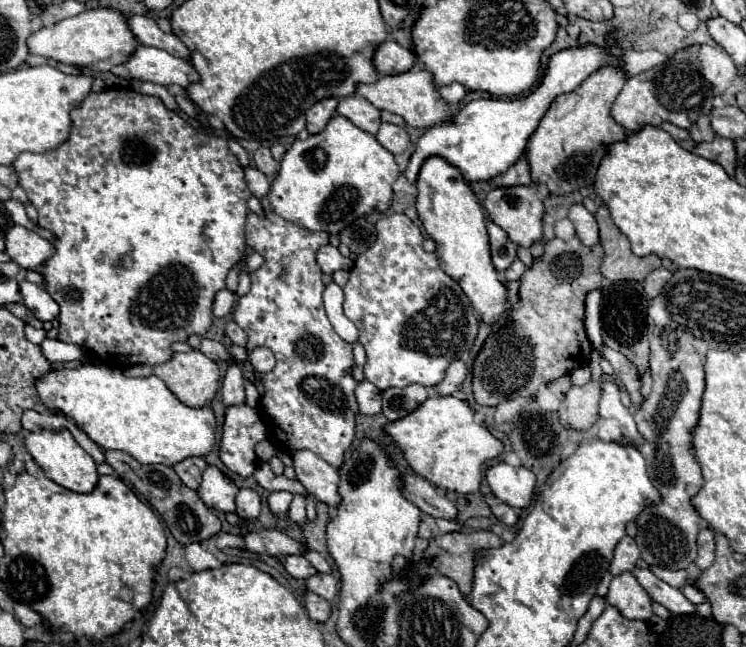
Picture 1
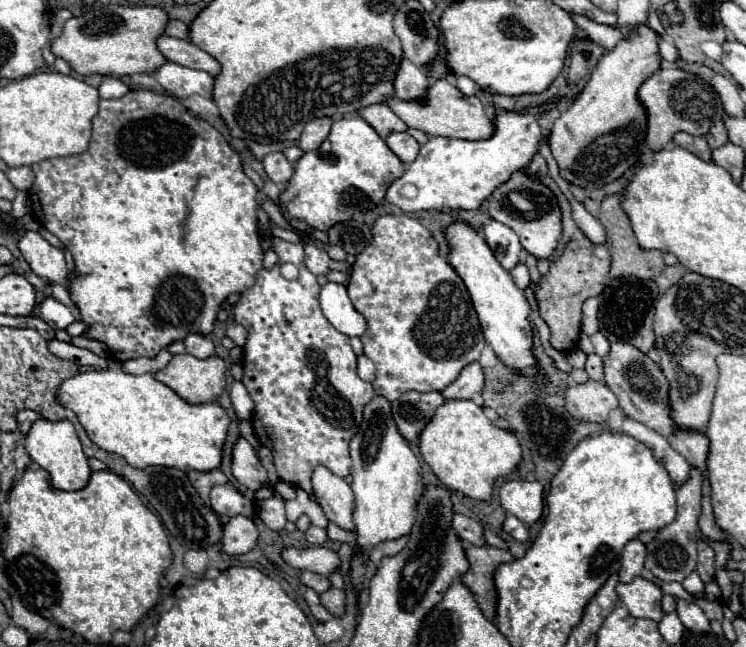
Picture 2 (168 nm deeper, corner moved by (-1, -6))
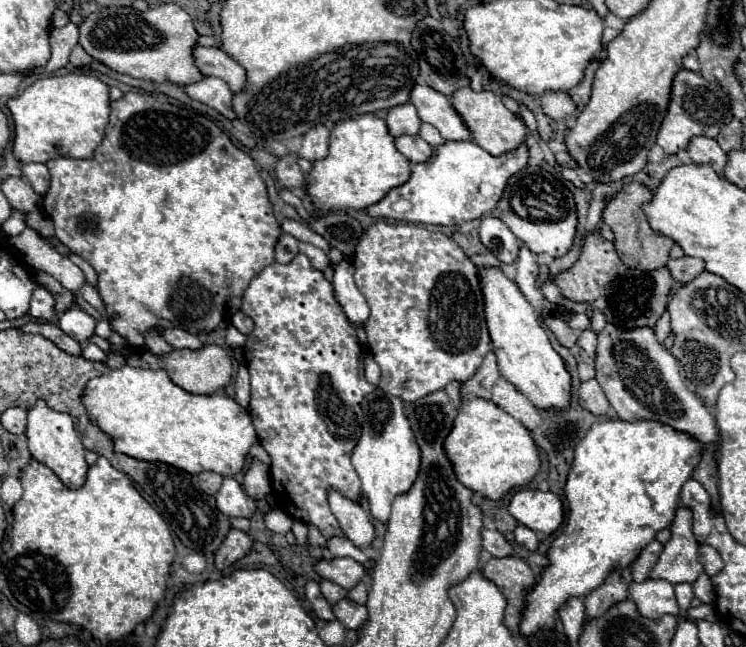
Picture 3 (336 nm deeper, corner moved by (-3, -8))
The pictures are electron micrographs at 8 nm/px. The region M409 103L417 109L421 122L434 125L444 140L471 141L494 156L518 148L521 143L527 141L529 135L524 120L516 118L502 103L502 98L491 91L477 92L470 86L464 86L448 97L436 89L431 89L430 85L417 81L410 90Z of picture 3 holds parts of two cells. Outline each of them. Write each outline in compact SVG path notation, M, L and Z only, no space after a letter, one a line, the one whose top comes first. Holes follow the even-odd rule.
M417 81L410 90L409 103L417 109L421 122L434 125L444 140L470 141L470 131L456 113L450 99L430 85Z
M464 86L454 92L450 99L456 113L470 131L470 141L480 145L484 151L498 156L518 148L526 142L529 135L527 125L522 118L516 118L502 103L502 98L491 91L474 91L470 86Z

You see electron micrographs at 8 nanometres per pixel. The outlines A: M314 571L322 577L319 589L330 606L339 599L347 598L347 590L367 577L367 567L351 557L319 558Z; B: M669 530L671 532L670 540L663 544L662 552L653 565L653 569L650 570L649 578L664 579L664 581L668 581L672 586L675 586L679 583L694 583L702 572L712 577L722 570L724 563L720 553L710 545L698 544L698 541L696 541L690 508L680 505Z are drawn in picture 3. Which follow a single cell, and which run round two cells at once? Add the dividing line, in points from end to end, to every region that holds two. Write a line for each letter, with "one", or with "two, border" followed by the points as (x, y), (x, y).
A: two, border (322, 580), (331, 580), (347, 589)
B: two, border (699, 544), (697, 550), (698, 559), (704, 571)

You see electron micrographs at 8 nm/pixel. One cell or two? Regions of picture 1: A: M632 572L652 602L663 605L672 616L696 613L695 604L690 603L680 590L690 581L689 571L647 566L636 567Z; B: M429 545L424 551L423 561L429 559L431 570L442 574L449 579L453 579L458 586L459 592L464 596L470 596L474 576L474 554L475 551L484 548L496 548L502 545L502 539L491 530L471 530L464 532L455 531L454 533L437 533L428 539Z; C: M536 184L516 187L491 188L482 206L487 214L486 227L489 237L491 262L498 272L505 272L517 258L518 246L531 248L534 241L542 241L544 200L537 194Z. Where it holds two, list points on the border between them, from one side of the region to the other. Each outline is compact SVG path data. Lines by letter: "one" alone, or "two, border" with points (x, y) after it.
A: two, border (647, 566), (656, 576), (679, 588)
B: one
C: two, border (487, 219), (494, 222), (517, 246)

